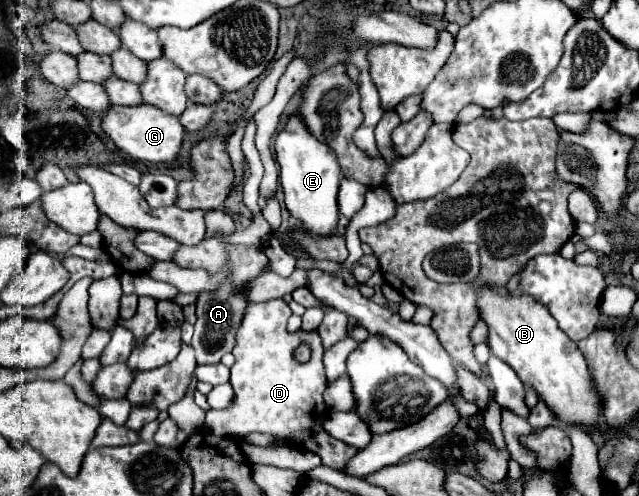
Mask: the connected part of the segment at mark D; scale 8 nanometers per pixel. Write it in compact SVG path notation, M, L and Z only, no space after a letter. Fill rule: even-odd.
M270 299L264 303L248 303L248 311L244 313L244 323L240 323L240 331L236 331L236 347L232 349L234 355L234 365L232 365L232 375L230 375L230 385L234 387L236 395L234 401L222 409L222 411L208 411L204 421L204 429L220 436L243 436L260 431L260 433L272 433L278 440L278 444L286 446L291 444L302 445L308 451L314 451L322 457L322 463L332 467L332 469L342 469L346 461L356 455L356 447L348 447L346 443L340 443L338 439L332 439L324 429L322 421L318 419L318 405L324 405L322 393L326 389L326 377L324 377L324 365L322 365L322 343L316 331L304 333L288 333L286 321L290 317L290 307L284 299ZM298 345L308 345L310 347L310 363L298 363L294 359L294 349Z

